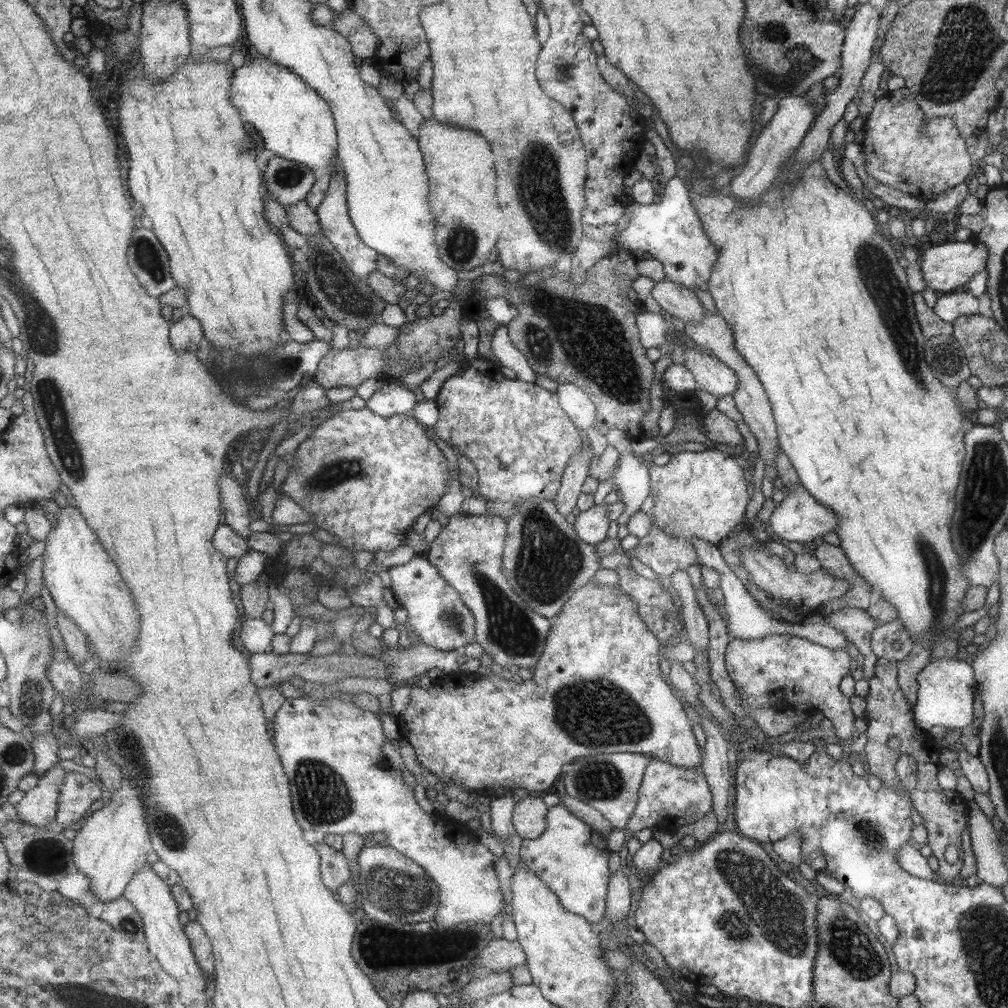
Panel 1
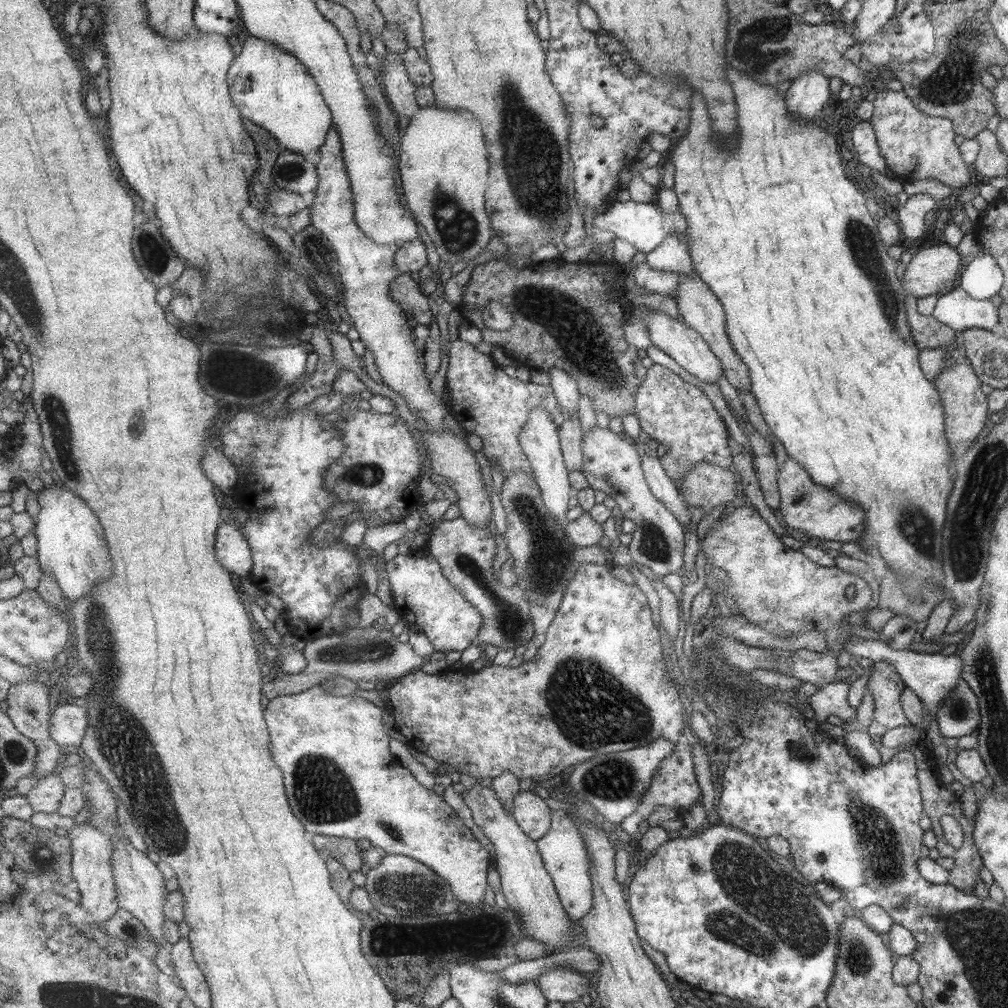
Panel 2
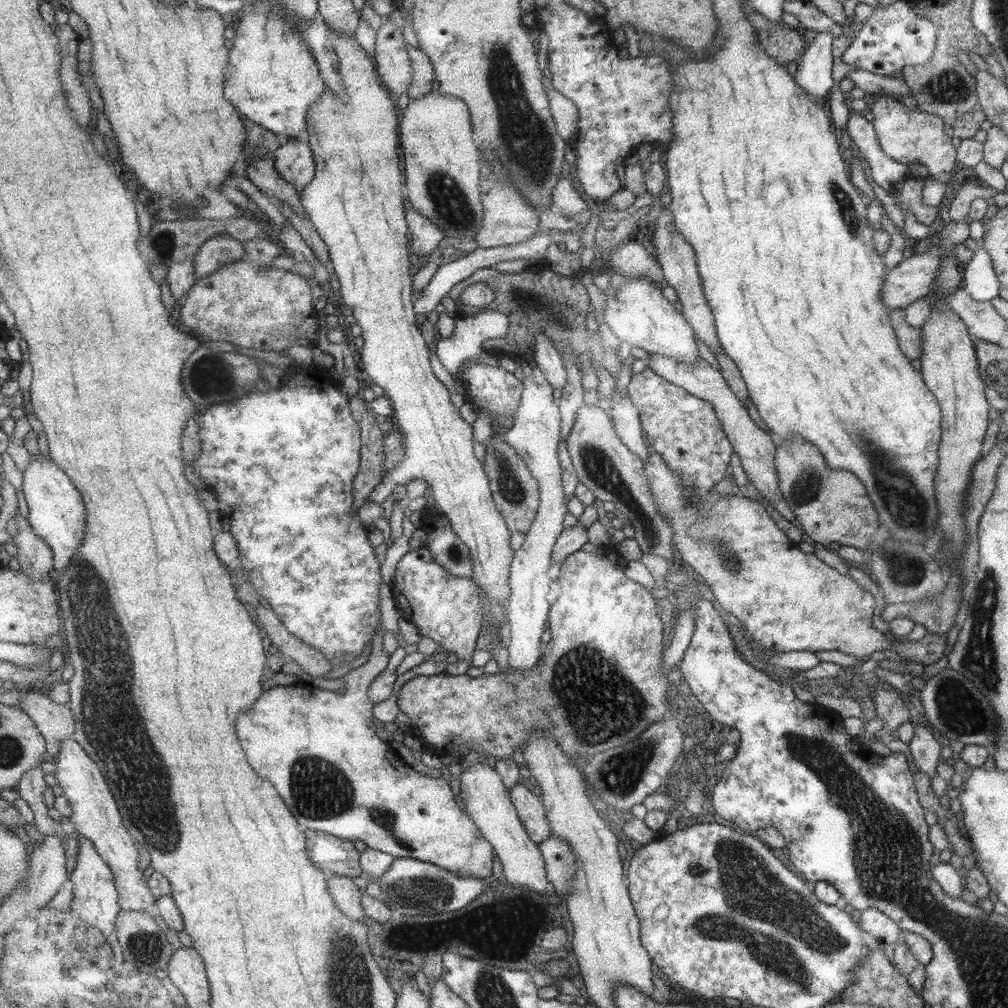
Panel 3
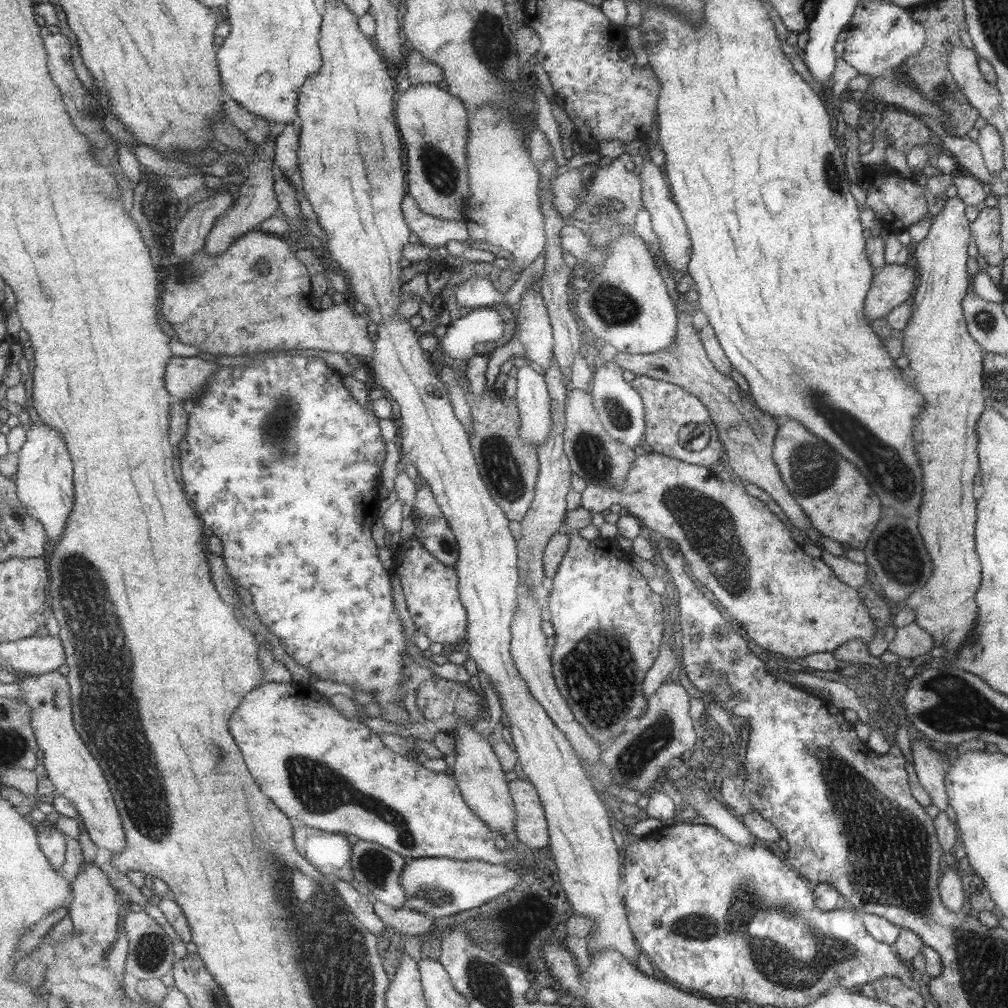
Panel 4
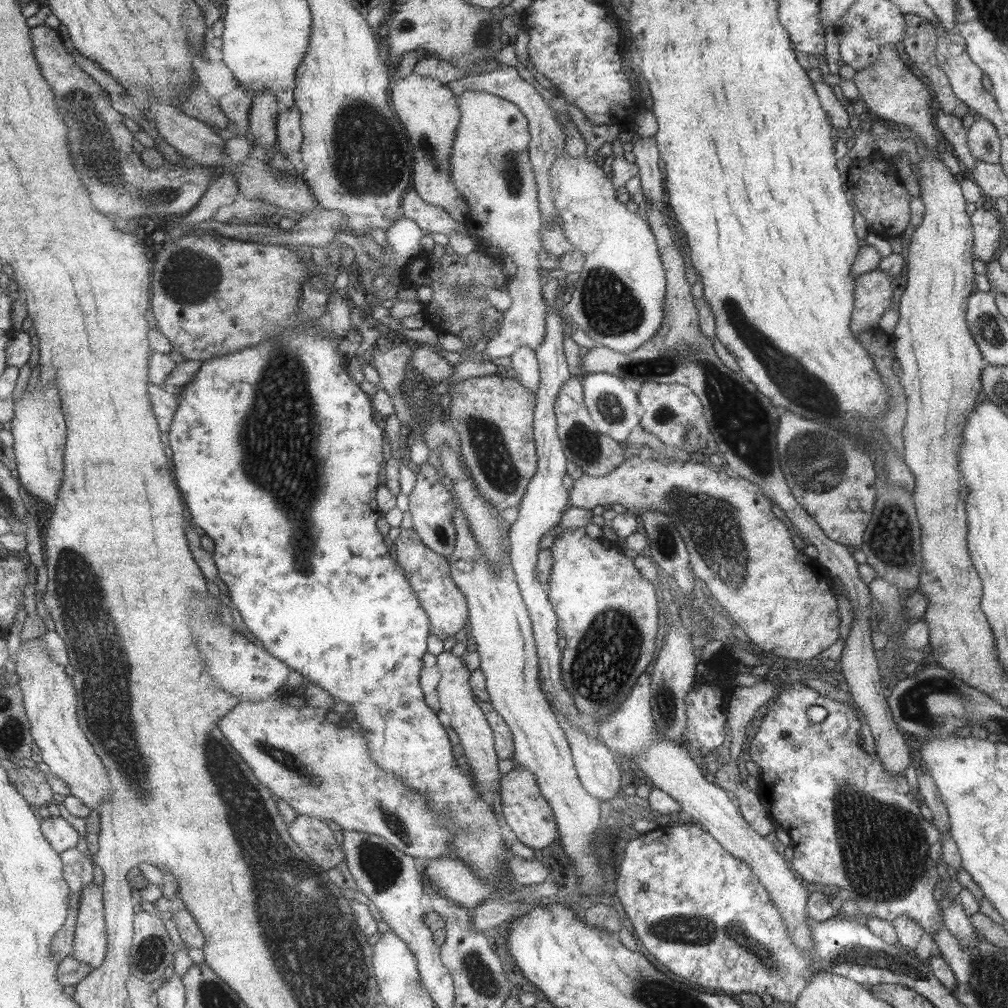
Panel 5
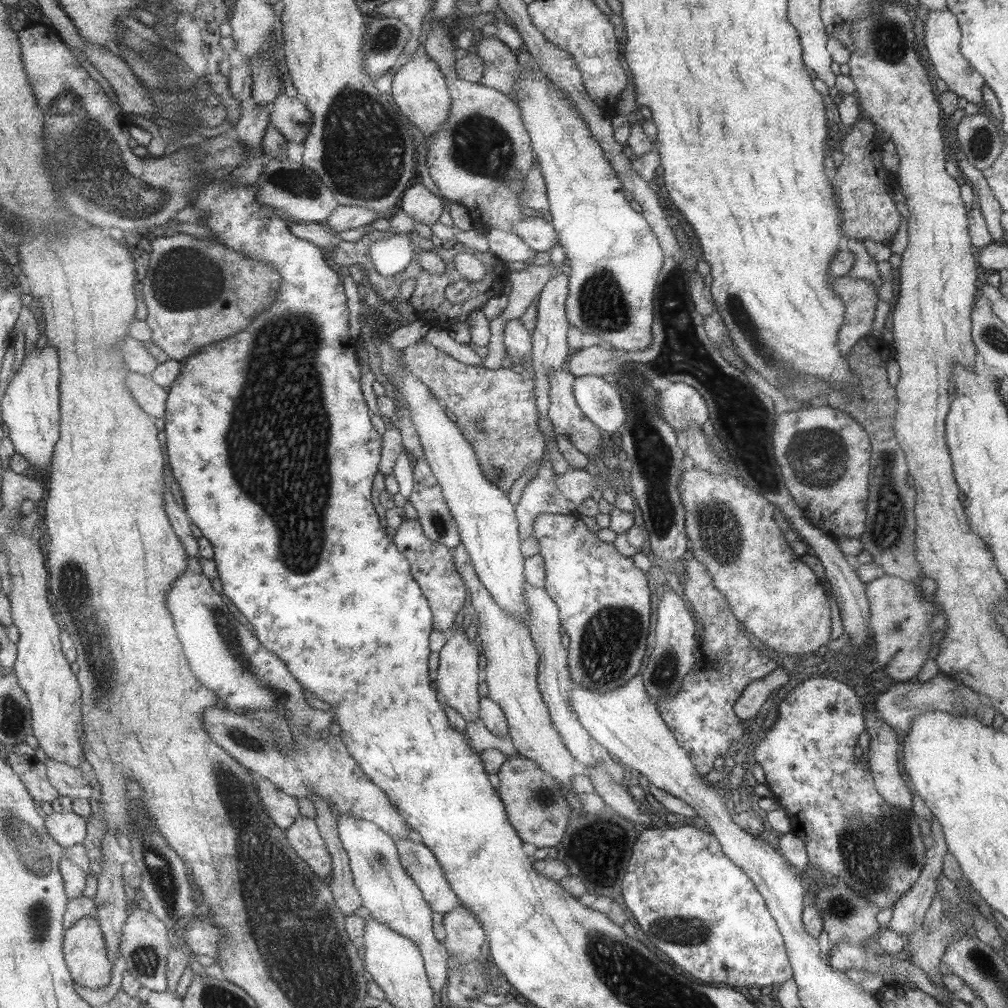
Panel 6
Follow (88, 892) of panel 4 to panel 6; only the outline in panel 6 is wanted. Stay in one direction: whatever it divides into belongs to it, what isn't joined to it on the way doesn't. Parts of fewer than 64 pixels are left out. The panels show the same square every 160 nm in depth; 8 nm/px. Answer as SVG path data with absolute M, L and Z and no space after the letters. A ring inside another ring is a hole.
M85 916L66 931L64 949L72 977L81 986L105 988L111 982L112 961L100 920Z

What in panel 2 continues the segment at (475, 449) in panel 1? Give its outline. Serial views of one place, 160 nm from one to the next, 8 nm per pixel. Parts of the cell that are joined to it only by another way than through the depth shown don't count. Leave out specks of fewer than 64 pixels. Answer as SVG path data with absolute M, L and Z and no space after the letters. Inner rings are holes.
M453 309L448 317L449 364L445 373L445 384L448 390L447 404L450 415L467 435L473 434L481 440L481 452L491 464L497 464L503 477L514 472L531 473L528 457L520 447L519 436L528 420L529 411L534 406L547 410L556 428L563 423L563 414L559 412L552 388L527 381L523 383L516 377L503 373L503 368L492 360L490 355L479 353L473 345L461 341L457 337L457 327L465 320L457 309Z

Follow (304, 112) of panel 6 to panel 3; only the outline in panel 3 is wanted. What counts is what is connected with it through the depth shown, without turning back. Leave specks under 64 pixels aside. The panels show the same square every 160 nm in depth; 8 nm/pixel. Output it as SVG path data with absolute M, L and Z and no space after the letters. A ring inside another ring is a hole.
M298 138L289 140L274 152L276 169L297 192L302 192L315 175L315 158L307 144Z

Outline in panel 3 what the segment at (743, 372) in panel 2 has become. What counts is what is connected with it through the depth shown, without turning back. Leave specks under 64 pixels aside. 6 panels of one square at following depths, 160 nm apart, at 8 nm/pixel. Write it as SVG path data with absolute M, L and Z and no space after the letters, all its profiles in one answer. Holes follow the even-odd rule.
M668 209L661 211L661 214L653 223L653 226L655 230L652 234L652 240L657 250L655 258L661 265L664 284L671 286L671 288L675 290L677 296L676 300L679 300L679 304L681 304L681 312L683 312L688 319L688 323L692 325L697 340L703 342L703 344L709 348L710 352L715 355L720 351L721 346L718 341L718 336L716 335L713 313L703 296L701 279L697 272L693 249L683 240L683 237L676 232L677 230L675 230L675 226L673 226L673 216L671 216L671 212Z

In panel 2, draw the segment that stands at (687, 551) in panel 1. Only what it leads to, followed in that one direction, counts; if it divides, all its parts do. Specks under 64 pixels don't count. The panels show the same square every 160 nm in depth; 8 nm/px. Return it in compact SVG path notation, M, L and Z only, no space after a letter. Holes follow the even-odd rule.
M596 425L593 431L589 431L588 433L583 432L582 439L583 464L580 471L584 474L585 480L588 482L589 487L591 487L594 491L603 492L605 496L609 496L609 498L612 498L616 502L616 505L619 507L619 510L622 512L622 518L631 520L631 522L633 522L633 524L635 525L635 532L631 534L630 543L627 545L629 556L631 556L631 561L633 561L633 563L636 563L637 566L641 565L643 567L646 567L647 569L649 569L649 574L655 575L657 577L664 577L665 575L671 573L681 573L684 566L682 560L683 529L681 528L681 525L675 520L675 517L660 502L657 502L657 499L653 494L651 494L651 491L648 489L646 480L644 479L644 474L642 473L642 468L640 467L641 459L635 451L633 443L626 437L615 435L615 433L609 431L608 427L601 427L598 425Z

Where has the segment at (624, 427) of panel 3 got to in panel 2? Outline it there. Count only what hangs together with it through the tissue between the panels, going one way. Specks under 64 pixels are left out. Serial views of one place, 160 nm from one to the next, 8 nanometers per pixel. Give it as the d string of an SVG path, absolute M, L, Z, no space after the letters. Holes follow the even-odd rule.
M644 456L641 458L640 467L648 489L657 502L660 502L675 517L682 529L687 528L691 520L689 511L672 480L659 465L659 458Z

